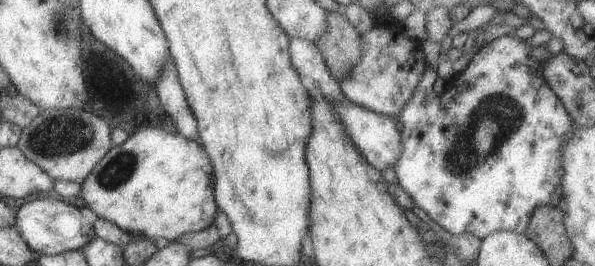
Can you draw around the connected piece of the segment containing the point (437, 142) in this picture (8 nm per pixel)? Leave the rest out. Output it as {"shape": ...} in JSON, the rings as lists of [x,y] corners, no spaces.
{"shape":[[[501,35],[482,44],[471,56],[466,67],[454,76],[449,83],[446,83],[441,95],[431,90],[431,84],[435,80],[435,72],[429,70],[428,67],[425,74],[421,76],[417,88],[411,92],[411,98],[405,102],[401,112],[395,116],[397,121],[401,122],[401,154],[395,162],[395,166],[393,166],[397,184],[409,194],[409,198],[429,216],[430,220],[439,224],[453,237],[459,234],[472,234],[482,239],[487,234],[500,230],[515,231],[517,234],[525,235],[529,218],[531,218],[531,214],[537,206],[557,207],[561,202],[561,172],[563,172],[563,166],[561,166],[561,150],[559,148],[563,146],[563,142],[575,132],[575,128],[578,126],[570,120],[563,104],[555,96],[549,84],[545,82],[545,78],[541,76],[541,66],[545,64],[545,60],[551,56],[551,53],[544,45],[532,47],[526,41],[511,35]]]}

